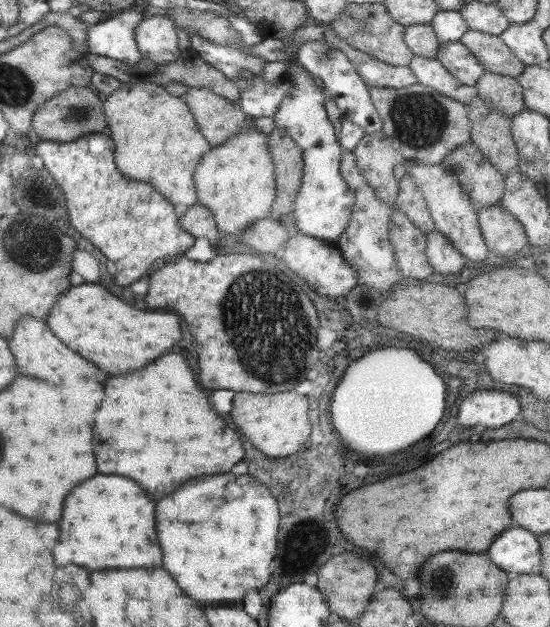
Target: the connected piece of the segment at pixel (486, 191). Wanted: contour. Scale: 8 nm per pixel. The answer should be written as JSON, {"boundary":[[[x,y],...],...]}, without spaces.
{"boundary":[[[468,142],[457,146],[441,162],[459,182],[476,210],[499,204],[504,193],[504,176],[490,164],[490,160],[478,151],[477,145]]]}

